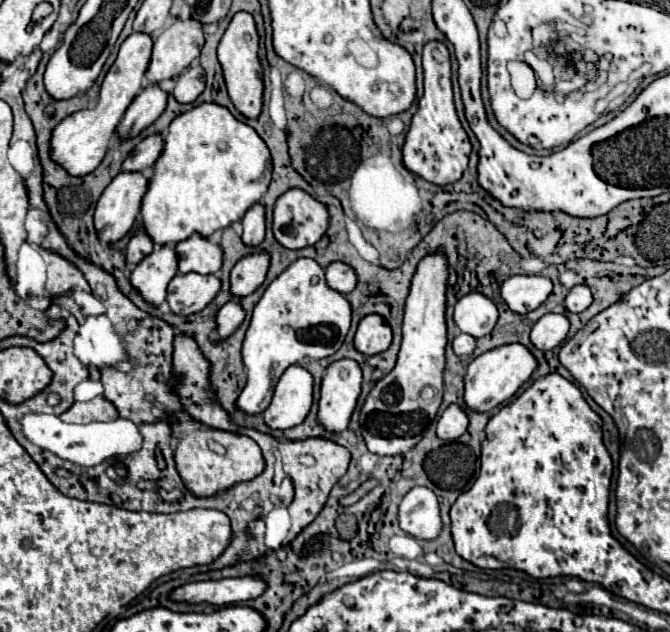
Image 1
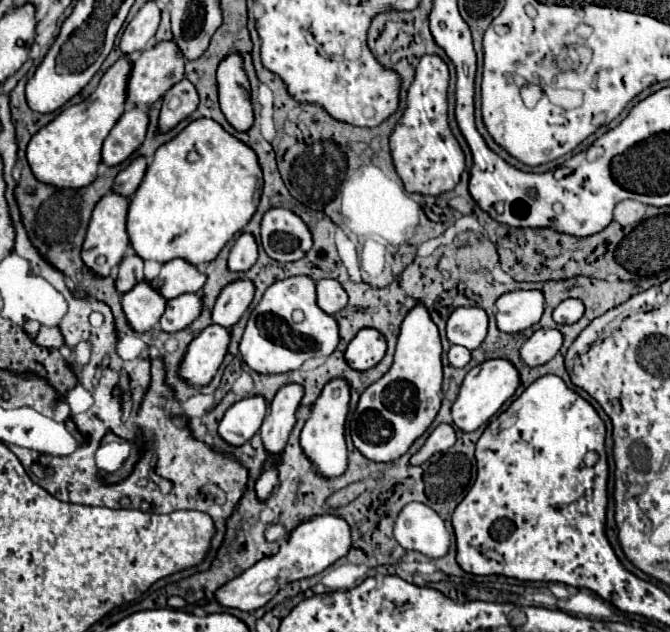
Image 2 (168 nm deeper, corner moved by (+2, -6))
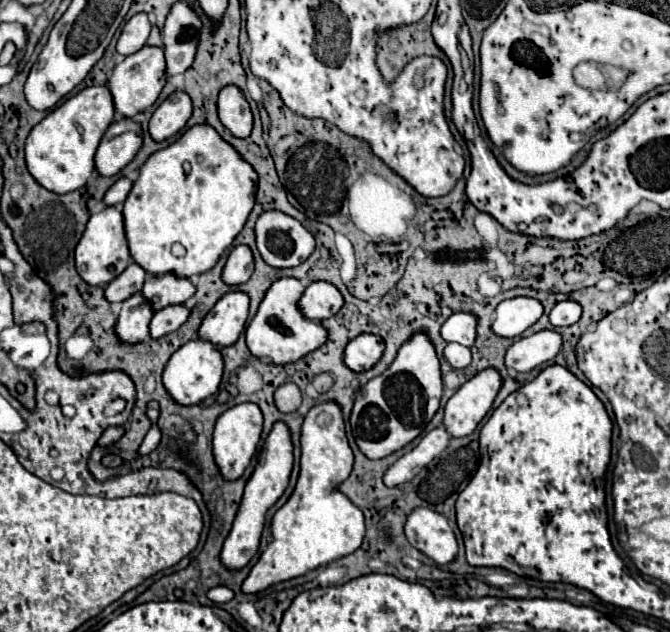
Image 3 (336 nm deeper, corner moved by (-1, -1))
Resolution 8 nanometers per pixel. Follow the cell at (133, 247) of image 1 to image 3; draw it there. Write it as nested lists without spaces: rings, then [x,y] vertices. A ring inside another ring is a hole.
[[[129,264],[123,274],[119,274],[111,284],[105,286],[105,298],[109,302],[123,302],[129,296],[141,292],[145,282],[145,270],[139,264]]]

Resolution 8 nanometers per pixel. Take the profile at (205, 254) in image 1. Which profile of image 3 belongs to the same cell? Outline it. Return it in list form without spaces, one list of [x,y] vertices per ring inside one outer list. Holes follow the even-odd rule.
[[[165,274],[157,278],[147,278],[141,294],[149,302],[151,310],[157,312],[173,304],[185,304],[195,294],[195,286],[187,278]]]

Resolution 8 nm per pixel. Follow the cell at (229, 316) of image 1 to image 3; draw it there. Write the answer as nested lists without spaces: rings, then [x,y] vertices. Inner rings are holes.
[[[191,340],[183,344],[167,362],[163,370],[163,386],[169,392],[169,396],[181,404],[181,406],[193,406],[203,402],[205,398],[213,396],[221,384],[223,376],[223,358],[215,344],[203,342],[203,340]]]

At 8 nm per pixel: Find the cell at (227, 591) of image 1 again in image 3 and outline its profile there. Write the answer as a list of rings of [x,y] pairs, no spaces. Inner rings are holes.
[[[335,402],[313,406],[301,428],[301,472],[295,490],[275,512],[271,520],[273,540],[243,582],[243,592],[259,592],[271,584],[303,576],[309,570],[327,566],[355,552],[361,546],[365,536],[363,512],[339,490],[339,484],[349,476],[351,468],[353,452],[345,436],[341,408]]]

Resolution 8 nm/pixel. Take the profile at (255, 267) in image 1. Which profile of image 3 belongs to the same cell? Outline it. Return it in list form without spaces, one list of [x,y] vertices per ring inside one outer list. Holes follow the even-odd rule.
[[[243,292],[225,294],[205,316],[197,330],[199,340],[211,342],[217,348],[225,348],[237,342],[245,328],[249,310],[249,296]]]

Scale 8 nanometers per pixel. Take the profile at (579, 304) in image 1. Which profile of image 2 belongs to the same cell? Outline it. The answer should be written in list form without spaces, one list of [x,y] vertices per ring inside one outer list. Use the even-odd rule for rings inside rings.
[[[566,299],[554,309],[554,321],[556,323],[566,323],[572,325],[584,315],[584,303],[580,299]]]

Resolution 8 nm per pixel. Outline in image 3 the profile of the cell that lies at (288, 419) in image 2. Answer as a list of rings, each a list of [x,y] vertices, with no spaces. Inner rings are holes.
[[[277,422],[271,430],[271,434],[267,436],[261,454],[259,454],[259,462],[245,486],[245,494],[241,498],[237,516],[233,520],[233,528],[223,544],[223,550],[219,554],[221,562],[225,568],[229,570],[241,570],[249,564],[249,560],[257,554],[259,548],[259,538],[263,532],[263,522],[265,522],[265,512],[281,498],[281,494],[285,492],[287,484],[289,484],[289,476],[291,476],[291,468],[293,468],[293,446],[291,446],[291,434],[289,428],[283,422]]]

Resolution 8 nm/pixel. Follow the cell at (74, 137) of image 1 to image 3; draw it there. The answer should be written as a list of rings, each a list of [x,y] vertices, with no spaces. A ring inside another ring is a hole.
[[[107,86],[85,88],[65,100],[59,108],[51,110],[29,134],[25,142],[25,162],[31,176],[55,194],[67,194],[87,184],[95,170],[95,150],[105,130],[115,118],[113,98]]]

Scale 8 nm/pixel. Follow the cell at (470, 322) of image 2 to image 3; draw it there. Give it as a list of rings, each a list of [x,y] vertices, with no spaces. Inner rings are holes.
[[[457,312],[449,316],[441,326],[441,338],[445,342],[457,342],[463,346],[473,346],[477,320],[469,312]]]

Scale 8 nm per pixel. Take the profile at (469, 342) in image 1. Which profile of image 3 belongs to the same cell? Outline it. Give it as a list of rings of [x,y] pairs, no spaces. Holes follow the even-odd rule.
[[[455,342],[445,346],[443,356],[449,362],[449,366],[455,368],[455,370],[467,368],[471,364],[471,350],[467,346],[461,346],[461,344],[455,344]]]

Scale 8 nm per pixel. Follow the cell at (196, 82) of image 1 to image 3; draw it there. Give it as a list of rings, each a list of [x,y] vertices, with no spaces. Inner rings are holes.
[[[183,90],[173,92],[165,102],[161,102],[161,106],[153,112],[149,120],[151,138],[155,142],[163,142],[175,136],[185,128],[187,120],[191,118],[191,112],[193,112],[191,98]]]

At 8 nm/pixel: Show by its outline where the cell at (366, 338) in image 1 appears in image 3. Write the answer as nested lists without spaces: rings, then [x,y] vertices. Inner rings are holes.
[[[361,334],[355,340],[351,340],[345,348],[345,364],[353,372],[363,372],[369,370],[371,366],[377,364],[385,350],[385,344],[379,336],[375,334]]]

